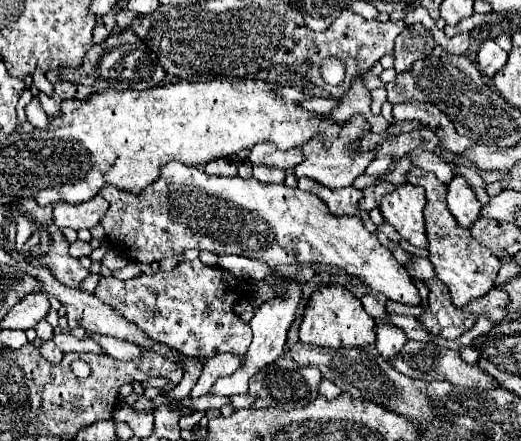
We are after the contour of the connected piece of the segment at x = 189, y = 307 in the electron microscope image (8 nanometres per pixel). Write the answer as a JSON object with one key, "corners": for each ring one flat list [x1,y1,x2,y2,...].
{"corners":[[200,259,178,263,172,271,156,271,152,275,140,275,128,281,120,281,116,277,102,277,96,287,96,297,108,303,114,311,118,311,124,319,138,325,152,341,178,349,188,357,202,357,204,361,218,355,218,353,246,353,252,341,252,329,246,325,236,313,234,303,242,299,242,285,244,279,236,277,232,271,224,267,208,267,200,263]]}

